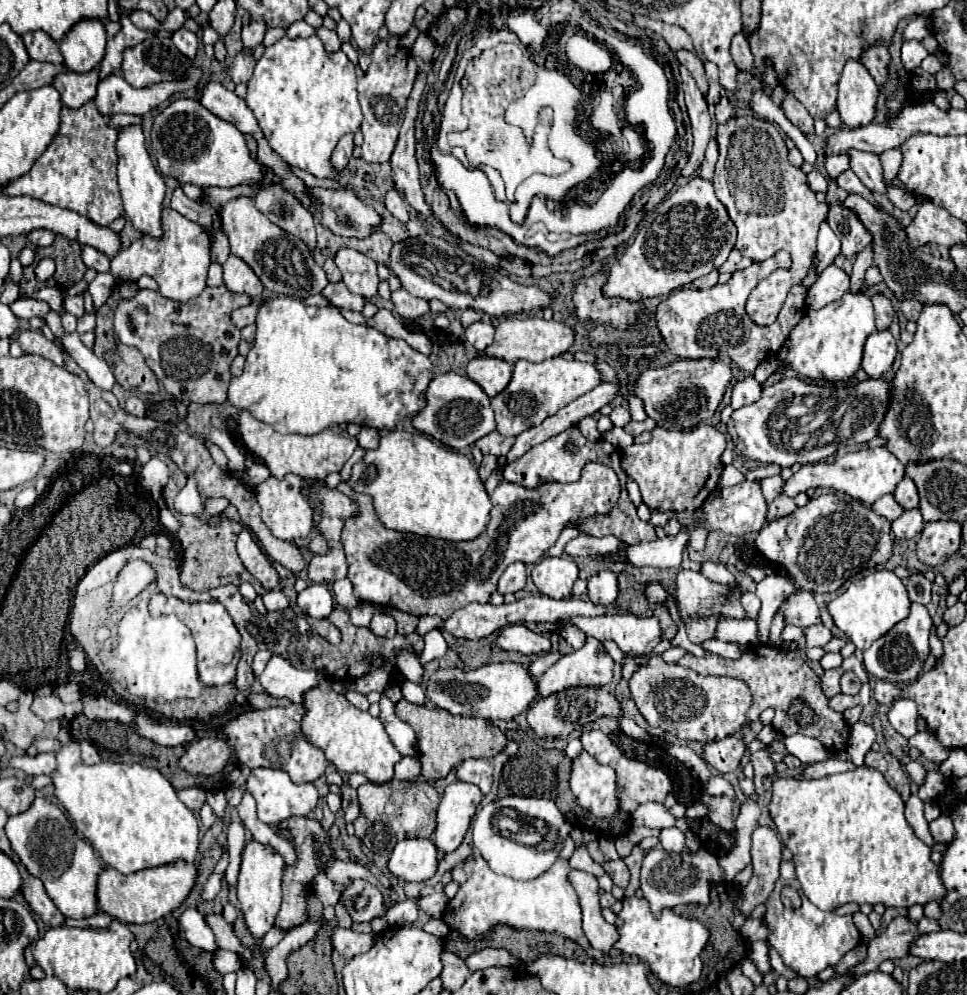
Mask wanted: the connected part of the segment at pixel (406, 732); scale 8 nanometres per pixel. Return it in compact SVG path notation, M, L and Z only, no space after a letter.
M381 696L381 714L379 720L385 726L385 732L389 734L393 746L401 752L401 754L415 754L417 752L417 738L415 738L415 730L405 724L403 720L399 720L395 716L395 704L387 698Z

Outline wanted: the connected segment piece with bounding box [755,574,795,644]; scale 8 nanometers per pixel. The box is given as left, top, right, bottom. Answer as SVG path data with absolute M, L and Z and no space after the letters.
M769 574L765 576L761 582L757 582L757 598L761 600L761 614L759 614L759 644L767 644L769 638L769 624L775 616L775 610L781 606L783 598L787 598L787 594L793 594L795 586L793 580L787 576L779 576L779 574Z

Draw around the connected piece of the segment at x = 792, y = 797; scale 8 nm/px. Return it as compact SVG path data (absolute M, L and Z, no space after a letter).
M857 768L853 772L841 772L841 774L829 774L829 776L823 776L823 778L779 778L773 782L773 798L769 802L769 814L777 826L777 832L783 840L783 844L795 854L795 874L797 874L797 880L801 884L801 890L803 894L819 908L819 910L837 910L841 904L847 904L847 902L857 902L857 904L883 904L883 906L913 906L913 904L927 904L929 900L941 900L945 890L943 890L943 882L939 878L939 872L937 872L937 866L931 862L929 854L931 854L931 848L927 844L923 844L913 828L907 824L905 816L903 816L903 800L899 796L897 790L893 790L883 774L875 768Z

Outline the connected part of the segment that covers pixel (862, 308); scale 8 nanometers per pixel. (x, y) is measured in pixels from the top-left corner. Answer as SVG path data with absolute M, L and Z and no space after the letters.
M847 292L835 304L831 302L821 310L809 310L799 326L795 326L795 330L789 334L783 350L777 354L777 360L787 360L799 376L811 380L845 382L861 370L863 344L873 332L877 332L877 328L871 300L865 294Z

